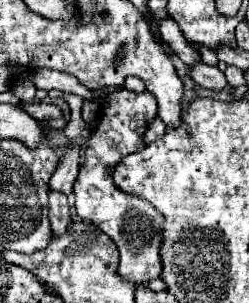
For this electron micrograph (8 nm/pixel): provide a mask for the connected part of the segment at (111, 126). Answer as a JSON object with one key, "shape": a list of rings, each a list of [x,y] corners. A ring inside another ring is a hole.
{"shape":[[[128,89],[112,91],[102,105],[98,113],[96,127],[86,143],[84,149],[84,161],[80,165],[80,173],[74,183],[74,195],[76,195],[76,213],[78,217],[94,223],[102,231],[106,231],[112,241],[116,243],[120,251],[120,267],[118,275],[124,281],[146,285],[152,279],[158,279],[162,275],[162,259],[160,259],[160,247],[164,241],[162,223],[164,217],[154,209],[154,205],[146,203],[142,197],[126,195],[114,185],[112,173],[126,155],[138,153],[146,147],[144,135],[158,115],[158,103],[150,93],[130,93]]]}

